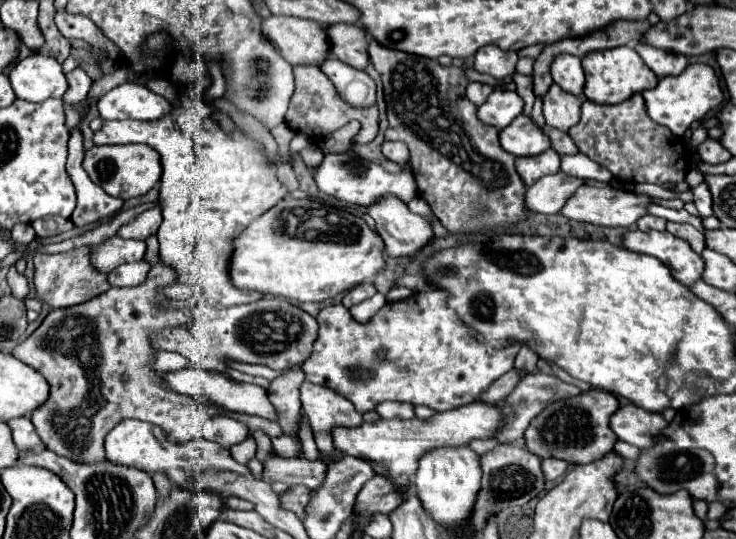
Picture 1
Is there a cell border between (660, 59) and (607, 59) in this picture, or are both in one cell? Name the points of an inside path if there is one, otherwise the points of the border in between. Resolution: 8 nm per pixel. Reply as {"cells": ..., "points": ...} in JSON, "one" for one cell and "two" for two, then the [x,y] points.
{"cells":"two","points":[[633,47],[633,49],[640,55],[640,58],[642,58],[642,60],[646,63],[646,66],[648,66],[650,70],[653,70],[660,78]]}

